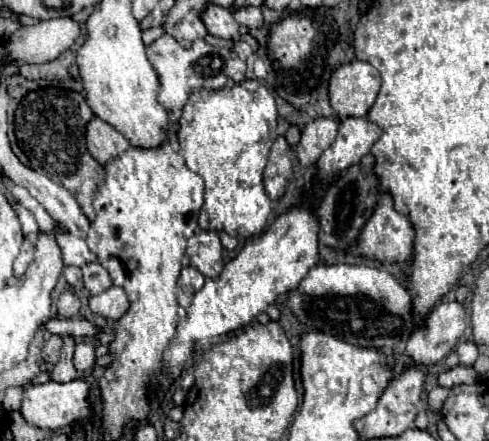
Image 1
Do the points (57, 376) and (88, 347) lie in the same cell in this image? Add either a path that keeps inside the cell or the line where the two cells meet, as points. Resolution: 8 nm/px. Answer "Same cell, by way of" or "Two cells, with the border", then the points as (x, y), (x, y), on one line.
Two cells, with the border (77, 341), (75, 343), (73, 363), (79, 375)

